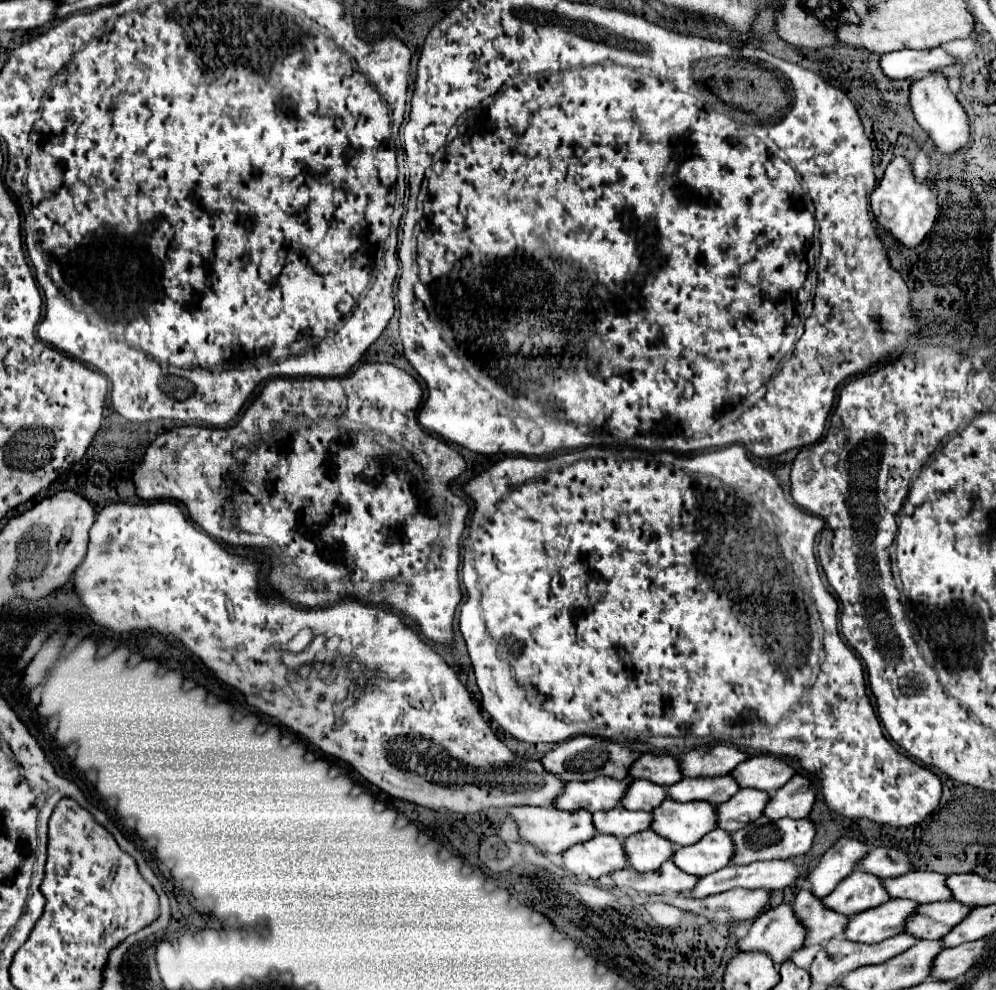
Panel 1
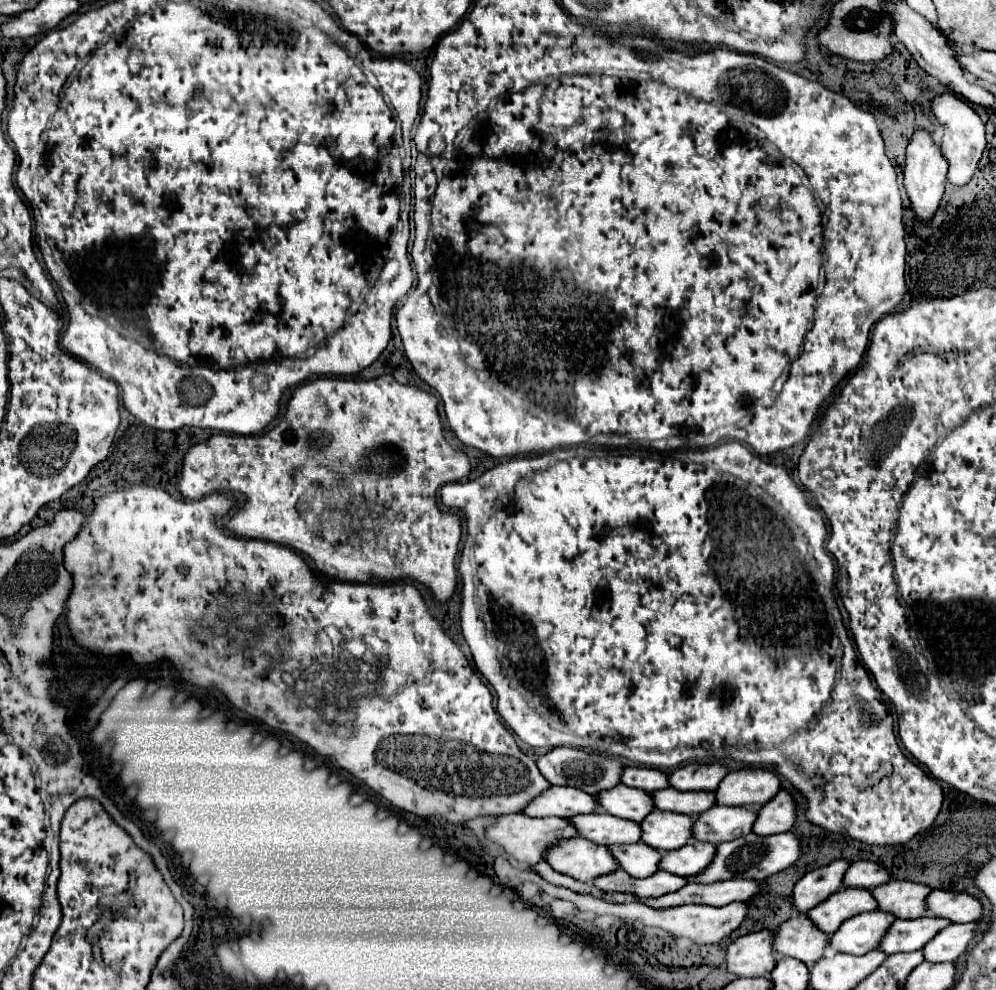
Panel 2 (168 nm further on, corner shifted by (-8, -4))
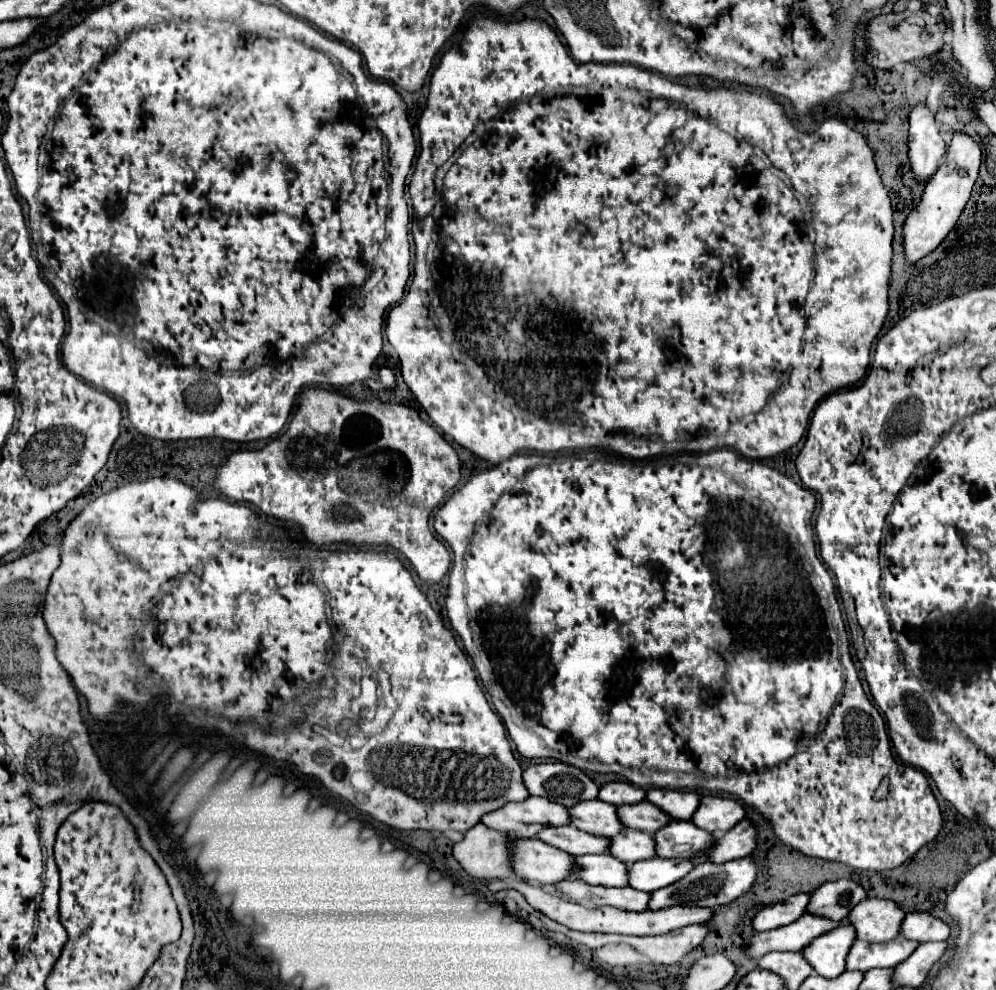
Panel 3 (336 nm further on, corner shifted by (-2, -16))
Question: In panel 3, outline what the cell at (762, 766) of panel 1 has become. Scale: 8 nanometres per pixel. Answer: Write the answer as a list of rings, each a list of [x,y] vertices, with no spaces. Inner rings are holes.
[[[704,796],[692,816],[692,822],[702,830],[724,834],[734,828],[744,816],[746,808],[742,802],[726,796]]]

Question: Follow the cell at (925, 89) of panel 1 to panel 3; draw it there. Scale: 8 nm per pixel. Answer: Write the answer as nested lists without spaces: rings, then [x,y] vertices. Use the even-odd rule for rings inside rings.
[[[954,132],[944,162],[940,164],[938,172],[932,176],[932,180],[926,184],[926,190],[922,194],[922,202],[916,206],[916,210],[910,212],[910,216],[904,222],[904,252],[906,260],[910,264],[918,262],[926,254],[930,254],[954,228],[958,216],[962,214],[972,186],[978,178],[980,168],[980,146],[974,138],[970,138],[964,132]]]

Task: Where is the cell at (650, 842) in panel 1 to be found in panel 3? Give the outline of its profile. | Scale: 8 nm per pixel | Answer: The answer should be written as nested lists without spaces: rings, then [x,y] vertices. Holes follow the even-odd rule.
[[[610,854],[576,856],[576,878],[586,884],[626,886],[626,864]]]

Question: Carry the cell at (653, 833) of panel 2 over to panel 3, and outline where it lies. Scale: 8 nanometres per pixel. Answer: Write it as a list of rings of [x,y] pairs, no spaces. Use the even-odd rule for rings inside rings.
[[[624,828],[618,836],[610,838],[610,854],[626,864],[634,864],[634,860],[650,860],[654,858],[654,836]]]

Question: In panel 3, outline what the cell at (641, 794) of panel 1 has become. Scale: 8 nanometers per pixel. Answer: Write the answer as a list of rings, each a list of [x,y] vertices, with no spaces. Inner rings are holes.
[[[588,800],[570,808],[570,824],[584,832],[608,838],[624,830],[622,820],[618,820],[618,808],[602,800]]]

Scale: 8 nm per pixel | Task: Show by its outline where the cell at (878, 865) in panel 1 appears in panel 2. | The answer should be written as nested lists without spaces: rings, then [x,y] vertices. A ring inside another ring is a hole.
[[[860,860],[860,862],[852,862],[842,878],[842,886],[844,888],[866,888],[872,890],[884,882],[890,880],[890,874],[882,868],[876,866],[876,862],[868,862],[868,860]]]

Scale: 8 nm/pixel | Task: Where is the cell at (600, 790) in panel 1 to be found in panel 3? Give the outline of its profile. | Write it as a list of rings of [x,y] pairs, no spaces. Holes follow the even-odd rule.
[[[530,796],[524,802],[512,802],[482,816],[482,822],[494,830],[510,832],[520,838],[534,838],[546,826],[564,826],[570,814],[562,804]]]

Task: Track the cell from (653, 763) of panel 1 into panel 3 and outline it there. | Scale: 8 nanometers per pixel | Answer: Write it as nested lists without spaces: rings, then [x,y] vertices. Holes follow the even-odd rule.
[[[610,782],[610,784],[602,786],[602,790],[598,794],[598,798],[602,798],[604,802],[616,804],[616,806],[638,804],[644,800],[644,796],[646,796],[646,790],[638,788],[630,782]]]

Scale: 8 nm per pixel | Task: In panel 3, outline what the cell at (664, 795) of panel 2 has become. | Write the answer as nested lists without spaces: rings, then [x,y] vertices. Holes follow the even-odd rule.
[[[646,802],[632,804],[632,806],[620,806],[618,816],[624,826],[638,828],[638,830],[650,832],[650,834],[654,834],[654,830],[670,824],[670,816],[666,816],[664,812],[658,812],[658,808],[654,808],[654,804],[646,804]]]

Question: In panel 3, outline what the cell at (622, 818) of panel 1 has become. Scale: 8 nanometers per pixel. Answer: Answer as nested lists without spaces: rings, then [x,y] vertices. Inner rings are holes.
[[[572,824],[568,826],[548,826],[544,828],[538,838],[554,848],[560,848],[572,856],[584,856],[584,854],[602,854],[602,850],[610,848],[610,838],[604,836],[590,836],[588,832],[582,832],[574,828]]]

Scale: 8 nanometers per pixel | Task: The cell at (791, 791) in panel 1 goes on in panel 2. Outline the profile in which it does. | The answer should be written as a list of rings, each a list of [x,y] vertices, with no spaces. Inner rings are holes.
[[[780,790],[770,802],[766,802],[758,810],[752,832],[758,836],[772,836],[772,834],[788,832],[794,826],[794,820],[796,820],[794,798],[786,790]]]

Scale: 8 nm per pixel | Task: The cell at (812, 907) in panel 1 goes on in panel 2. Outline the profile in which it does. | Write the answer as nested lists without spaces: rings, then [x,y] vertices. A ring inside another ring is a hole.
[[[796,914],[778,928],[772,946],[782,956],[790,956],[812,966],[822,958],[822,952],[828,946],[828,934],[812,928],[806,914]]]

